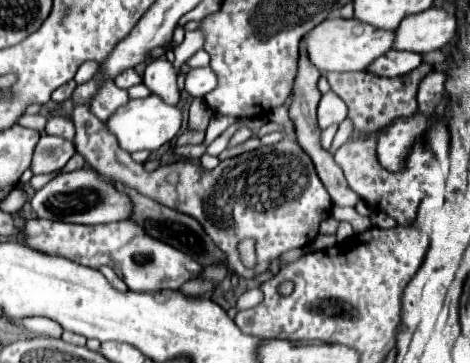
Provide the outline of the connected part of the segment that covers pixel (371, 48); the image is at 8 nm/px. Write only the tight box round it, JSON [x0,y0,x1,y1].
[306,18,396,72]

